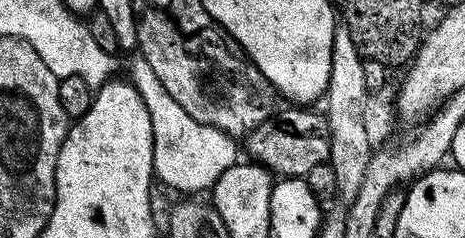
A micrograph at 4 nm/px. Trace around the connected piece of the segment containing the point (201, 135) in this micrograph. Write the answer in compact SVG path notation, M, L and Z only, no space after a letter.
M140 56L131 63L131 82L134 84L145 107L149 110L149 117L153 126L153 165L155 166L154 178L159 179L167 187L175 191L187 191L183 193L199 193L195 191L210 192L215 186L217 177L225 173L237 162L235 155L236 140L225 134L221 129L213 129L212 126L201 125L194 121L185 109L178 105L173 97L169 96L157 75L153 73L149 63Z

